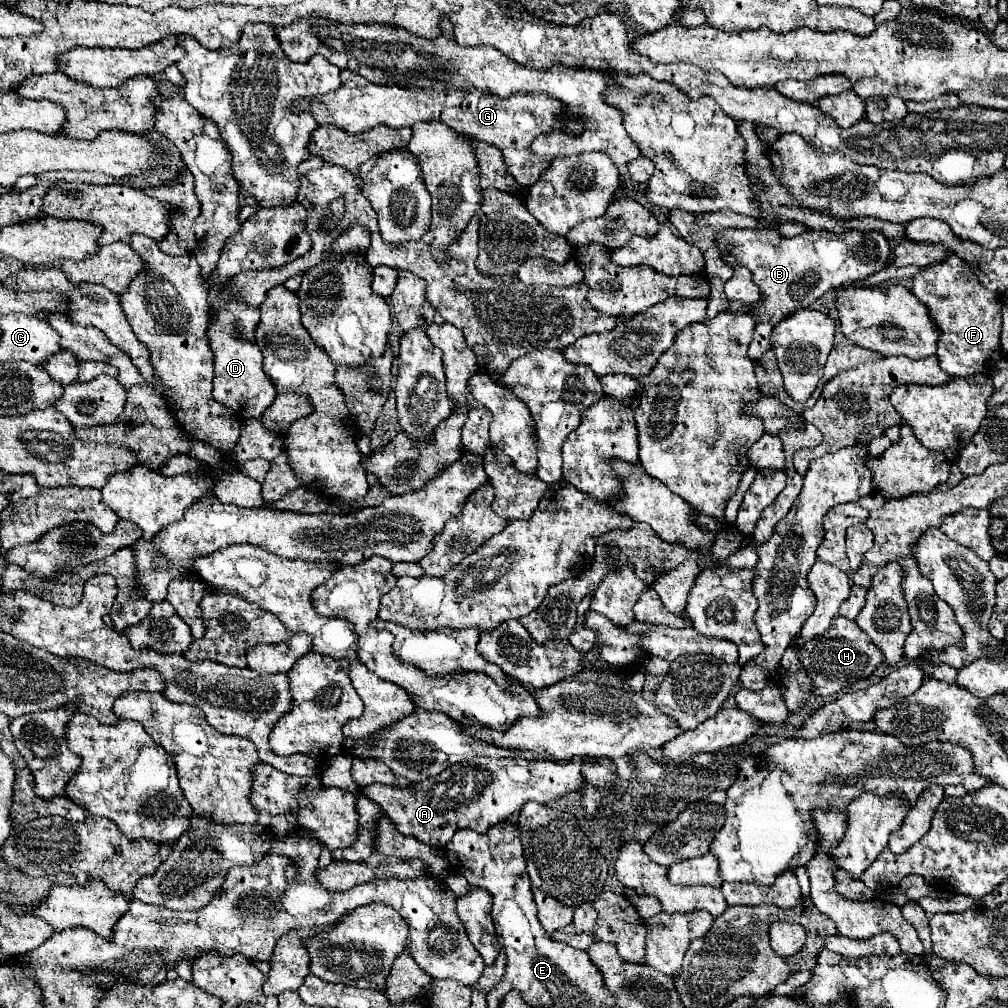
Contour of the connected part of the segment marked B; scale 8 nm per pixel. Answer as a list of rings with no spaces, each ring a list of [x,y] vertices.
[[[729,228],[715,238],[719,256],[731,268],[751,270],[753,282],[761,290],[761,300],[747,306],[757,322],[777,324],[795,310],[811,306],[825,292],[831,292],[843,284],[853,284],[875,272],[881,272],[891,260],[887,238],[879,232],[815,232],[807,230],[795,238],[785,238],[777,230],[757,228]]]

